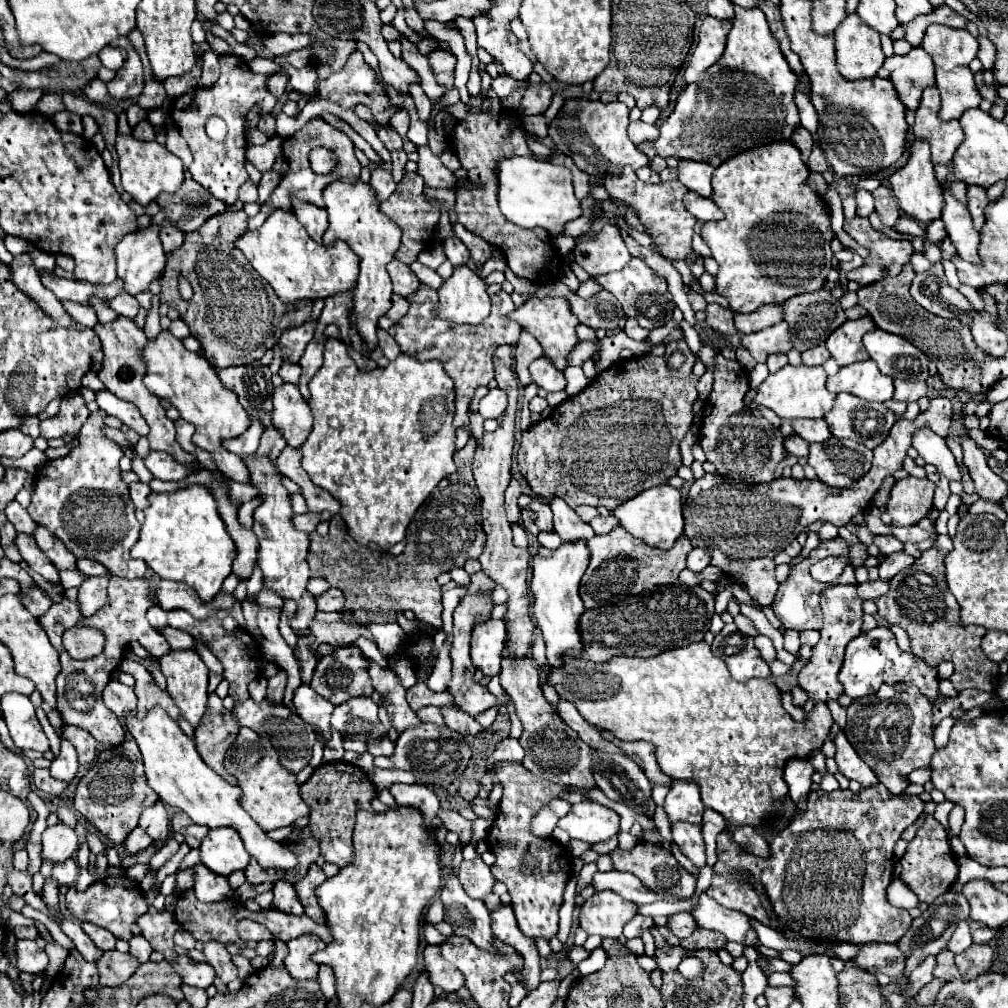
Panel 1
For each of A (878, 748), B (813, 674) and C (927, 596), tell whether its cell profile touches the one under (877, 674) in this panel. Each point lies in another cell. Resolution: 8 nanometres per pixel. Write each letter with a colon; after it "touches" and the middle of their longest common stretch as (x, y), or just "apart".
A: touches (896, 684)
B: touches (843, 661)
C: touches (922, 659)

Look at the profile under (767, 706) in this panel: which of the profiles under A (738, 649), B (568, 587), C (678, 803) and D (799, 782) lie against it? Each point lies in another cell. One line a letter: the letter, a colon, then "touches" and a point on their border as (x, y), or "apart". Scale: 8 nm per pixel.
A: touches (730, 672)
B: touches (559, 665)
C: touches (698, 785)
D: touches (783, 770)

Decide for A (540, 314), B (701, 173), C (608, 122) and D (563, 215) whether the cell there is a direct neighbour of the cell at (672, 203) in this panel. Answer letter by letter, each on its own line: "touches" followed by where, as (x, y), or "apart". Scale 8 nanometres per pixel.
A: apart
B: touches (683, 184)
C: touches (620, 172)
D: apart

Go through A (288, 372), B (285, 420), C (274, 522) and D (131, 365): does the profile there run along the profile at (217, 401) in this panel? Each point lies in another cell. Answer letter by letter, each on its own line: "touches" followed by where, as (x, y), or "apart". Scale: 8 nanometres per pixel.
A: apart
B: apart
C: touches (247, 470)
D: touches (145, 371)

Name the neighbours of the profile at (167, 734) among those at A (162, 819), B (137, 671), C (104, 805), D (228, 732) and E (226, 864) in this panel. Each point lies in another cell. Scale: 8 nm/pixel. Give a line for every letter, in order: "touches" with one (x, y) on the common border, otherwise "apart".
A: touches (164, 803)
B: touches (150, 709)
C: touches (144, 766)
D: touches (211, 767)
E: touches (237, 834)

